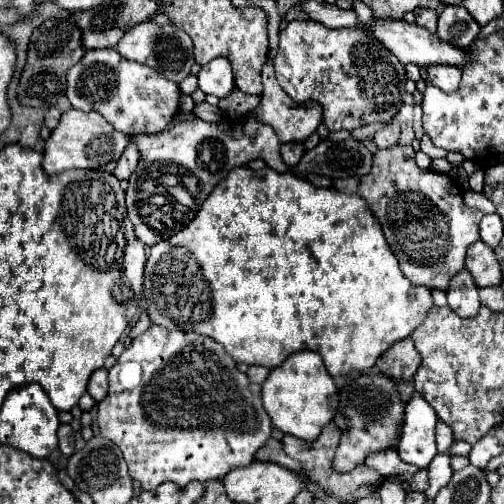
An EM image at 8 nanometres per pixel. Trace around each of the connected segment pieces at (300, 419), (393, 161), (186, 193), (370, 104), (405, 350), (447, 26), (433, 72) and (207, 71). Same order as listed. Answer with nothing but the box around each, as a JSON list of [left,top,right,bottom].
[[262,350,338,442],[358,144,484,290],[126,114,290,246],[274,20,406,130],[376,338,420,382],[438,6,480,48],[426,64,460,92],[198,58,234,98]]

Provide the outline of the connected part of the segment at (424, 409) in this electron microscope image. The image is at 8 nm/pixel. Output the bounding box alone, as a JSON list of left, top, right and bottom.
[398,392,438,468]

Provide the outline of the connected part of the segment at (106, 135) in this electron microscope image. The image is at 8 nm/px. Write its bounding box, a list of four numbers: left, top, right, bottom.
[42,108,128,174]

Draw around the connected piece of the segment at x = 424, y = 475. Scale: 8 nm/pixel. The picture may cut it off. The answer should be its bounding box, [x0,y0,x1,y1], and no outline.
[404,470,428,492]

